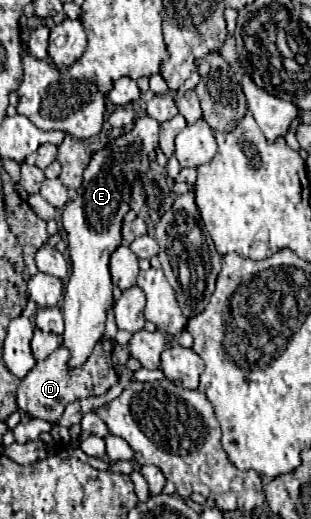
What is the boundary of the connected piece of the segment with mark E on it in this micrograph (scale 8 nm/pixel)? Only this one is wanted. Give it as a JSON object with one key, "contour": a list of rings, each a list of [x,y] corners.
{"contour":[[[140,115],[134,127],[112,139],[104,149],[92,153],[84,171],[84,181],[78,189],[78,199],[68,201],[62,213],[62,225],[68,235],[68,251],[72,259],[72,277],[64,289],[64,345],[70,349],[70,365],[80,367],[92,353],[94,345],[102,339],[106,311],[112,307],[112,281],[110,281],[110,255],[122,241],[120,229],[124,215],[130,211],[130,189],[138,173],[150,169],[150,159],[158,149],[160,123],[150,115]]]}

